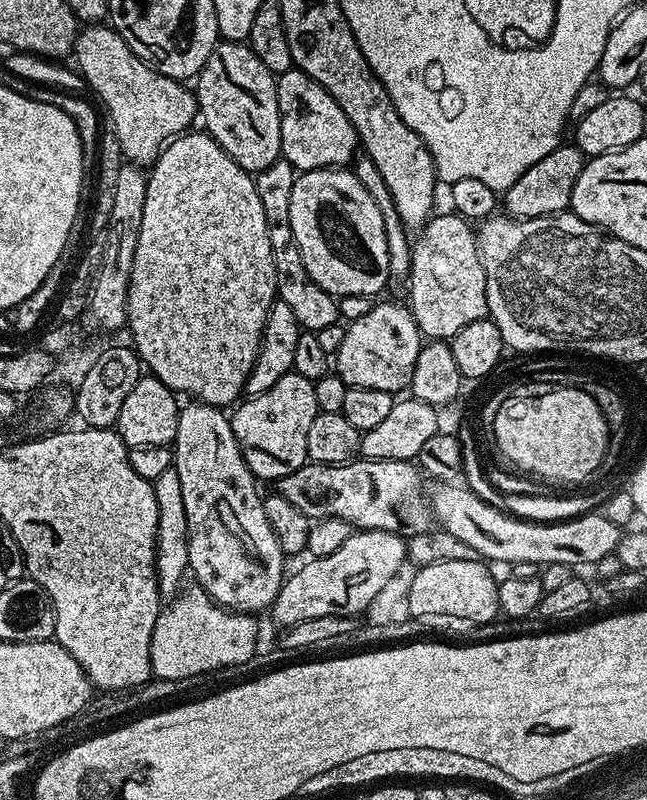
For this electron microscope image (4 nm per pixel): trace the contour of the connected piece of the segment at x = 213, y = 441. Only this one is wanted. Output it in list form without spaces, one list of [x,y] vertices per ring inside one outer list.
[[[199,402],[185,403],[180,410],[178,418],[178,430],[174,441],[174,467],[178,474],[178,482],[182,482],[182,506],[186,506],[186,522],[188,523],[188,567],[191,575],[196,575],[195,583],[204,589],[204,593],[211,600],[216,601],[224,608],[229,608],[231,612],[247,612],[249,614],[260,614],[260,611],[271,609],[272,603],[279,594],[282,583],[282,576],[276,573],[276,567],[279,566],[280,560],[285,559],[284,551],[278,546],[278,538],[274,538],[274,530],[270,522],[266,522],[266,510],[260,499],[262,492],[256,489],[258,485],[257,477],[248,471],[248,463],[244,461],[238,442],[234,438],[231,419],[223,411],[209,404]]]

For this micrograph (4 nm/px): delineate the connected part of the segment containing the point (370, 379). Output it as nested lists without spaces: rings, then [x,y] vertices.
[[[373,303],[362,318],[351,321],[344,328],[342,346],[334,353],[334,372],[348,387],[400,394],[403,388],[405,391],[411,385],[422,337],[411,311],[401,304]]]

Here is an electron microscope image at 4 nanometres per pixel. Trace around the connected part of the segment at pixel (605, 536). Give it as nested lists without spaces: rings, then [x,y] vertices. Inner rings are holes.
[[[440,482],[436,489],[430,492],[430,512],[436,515],[436,520],[443,531],[454,534],[454,538],[466,542],[466,546],[478,550],[478,554],[485,561],[497,560],[500,564],[511,566],[518,562],[534,562],[537,566],[545,564],[588,564],[594,566],[606,554],[616,550],[622,535],[621,525],[610,522],[610,518],[604,516],[603,511],[593,510],[584,515],[576,516],[569,520],[560,520],[556,523],[545,523],[540,518],[535,520],[519,520],[516,516],[507,516],[500,508],[495,508],[492,502],[481,497],[469,487],[460,482]]]

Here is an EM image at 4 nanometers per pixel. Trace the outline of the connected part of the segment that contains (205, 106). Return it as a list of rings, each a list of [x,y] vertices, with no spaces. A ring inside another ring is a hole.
[[[220,42],[206,58],[206,66],[194,77],[194,95],[196,98],[196,107],[198,109],[199,119],[204,119],[203,127],[209,136],[213,136],[242,166],[242,170],[250,173],[258,173],[266,170],[275,160],[281,159],[282,146],[282,126],[280,125],[278,94],[276,93],[277,77],[266,66],[262,66],[262,61],[258,59],[258,54],[248,47],[244,42]]]

